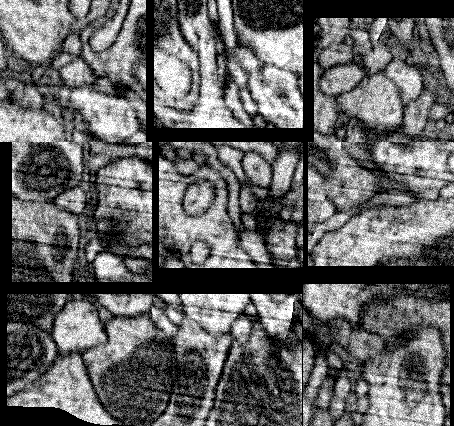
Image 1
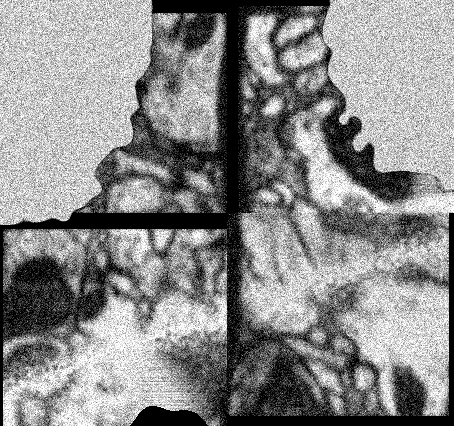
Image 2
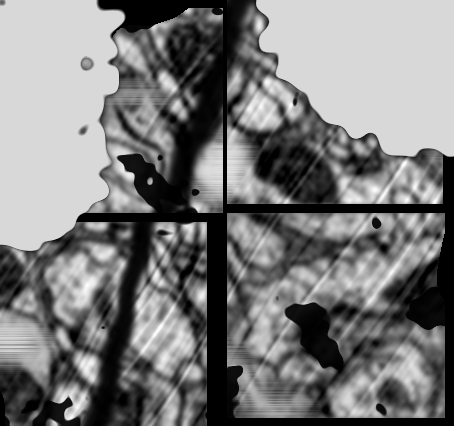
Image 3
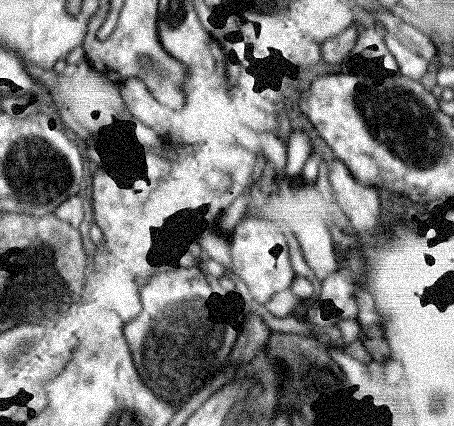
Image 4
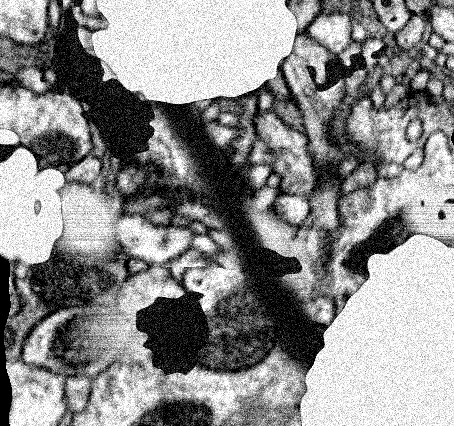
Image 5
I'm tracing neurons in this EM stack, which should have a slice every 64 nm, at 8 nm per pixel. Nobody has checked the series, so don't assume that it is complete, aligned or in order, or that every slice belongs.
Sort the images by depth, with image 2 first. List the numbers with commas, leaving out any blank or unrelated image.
2, 4, 3, 1, 5

